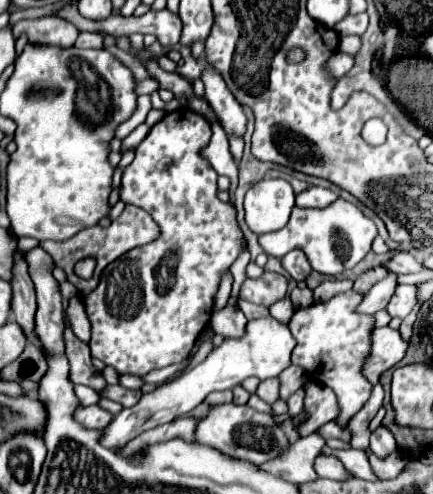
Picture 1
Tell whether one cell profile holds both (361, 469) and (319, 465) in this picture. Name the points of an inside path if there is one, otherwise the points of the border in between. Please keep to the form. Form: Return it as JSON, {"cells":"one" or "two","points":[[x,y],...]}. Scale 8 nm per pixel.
{"cells":"two","points":[[320,454],[326,456],[335,456],[336,458],[338,458],[338,460],[340,460],[340,462],[342,462],[342,464],[353,474],[353,477]]}

